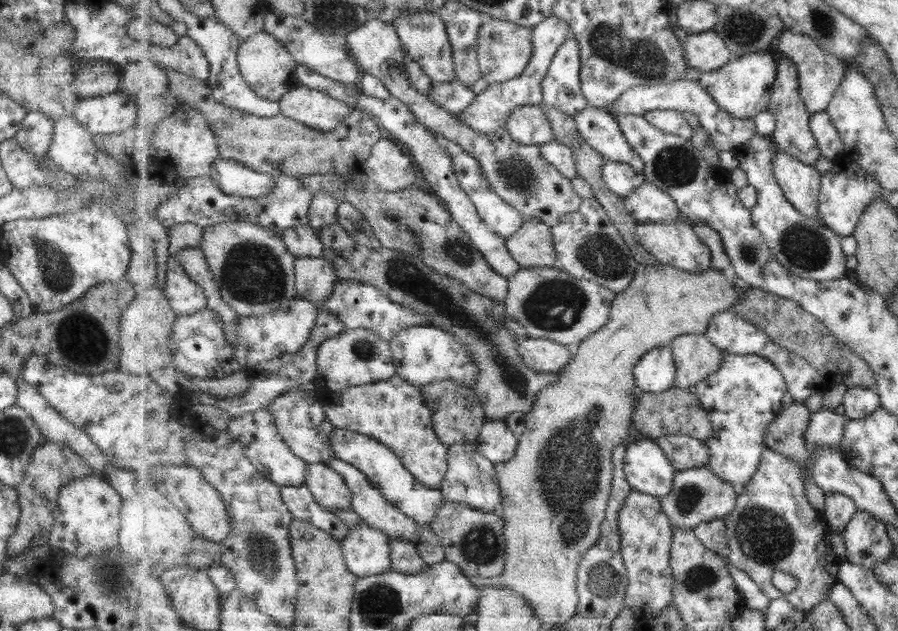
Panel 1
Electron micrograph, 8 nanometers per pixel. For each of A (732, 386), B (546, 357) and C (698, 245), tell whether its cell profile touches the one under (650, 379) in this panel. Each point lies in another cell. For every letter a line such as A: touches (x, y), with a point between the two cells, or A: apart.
A: apart
B: apart
C: apart

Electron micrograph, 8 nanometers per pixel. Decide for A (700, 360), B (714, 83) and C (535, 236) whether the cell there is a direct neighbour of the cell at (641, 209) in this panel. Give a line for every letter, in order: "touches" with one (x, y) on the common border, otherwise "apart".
A: apart
B: apart
C: apart

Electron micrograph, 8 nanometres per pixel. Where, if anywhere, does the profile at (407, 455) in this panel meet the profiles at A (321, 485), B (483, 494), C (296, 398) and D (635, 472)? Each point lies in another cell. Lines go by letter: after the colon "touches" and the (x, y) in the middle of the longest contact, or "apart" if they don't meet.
A: apart
B: touches (447, 468)
C: touches (327, 416)
D: apart

